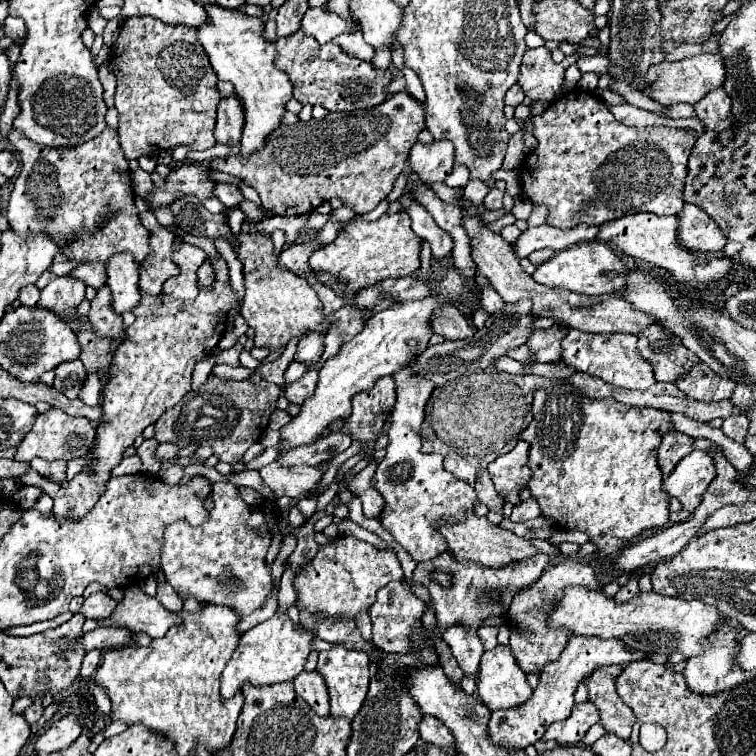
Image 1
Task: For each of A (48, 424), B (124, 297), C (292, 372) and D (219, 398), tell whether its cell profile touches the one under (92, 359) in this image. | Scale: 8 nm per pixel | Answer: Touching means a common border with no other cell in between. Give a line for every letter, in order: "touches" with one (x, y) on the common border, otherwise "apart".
A: apart
B: apart
C: apart
D: apart

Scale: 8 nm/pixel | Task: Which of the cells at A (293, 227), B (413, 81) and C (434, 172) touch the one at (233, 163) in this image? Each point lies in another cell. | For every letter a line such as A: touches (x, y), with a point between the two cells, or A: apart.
A: touches (291, 215)
B: touches (413, 97)
C: touches (409, 149)

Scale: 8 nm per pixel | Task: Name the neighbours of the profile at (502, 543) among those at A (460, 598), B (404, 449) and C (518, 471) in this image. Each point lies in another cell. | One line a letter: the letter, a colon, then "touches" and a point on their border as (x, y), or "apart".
A: touches (497, 566)
B: touches (447, 521)
C: apart

